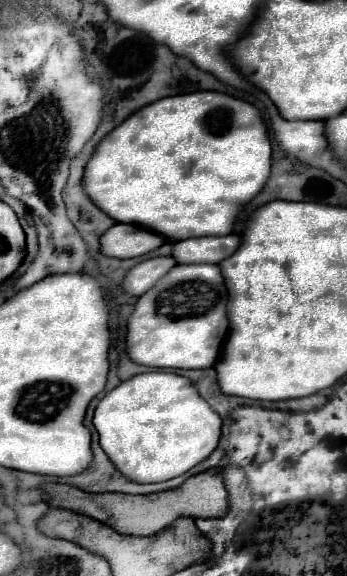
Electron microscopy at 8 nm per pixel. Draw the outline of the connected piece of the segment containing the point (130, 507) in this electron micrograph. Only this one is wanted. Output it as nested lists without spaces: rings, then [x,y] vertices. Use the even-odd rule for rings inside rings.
[[[207,470],[197,476],[191,476],[185,480],[179,488],[157,492],[157,494],[147,494],[147,496],[125,496],[117,492],[105,492],[105,494],[91,494],[83,492],[79,488],[67,486],[67,484],[47,484],[45,490],[49,496],[57,502],[59,506],[69,508],[73,512],[81,512],[87,516],[93,516],[101,520],[103,524],[109,524],[113,530],[121,534],[131,534],[131,536],[147,536],[147,534],[157,534],[159,530],[169,528],[177,518],[223,518],[229,512],[229,494],[225,488],[225,480],[219,470]]]

